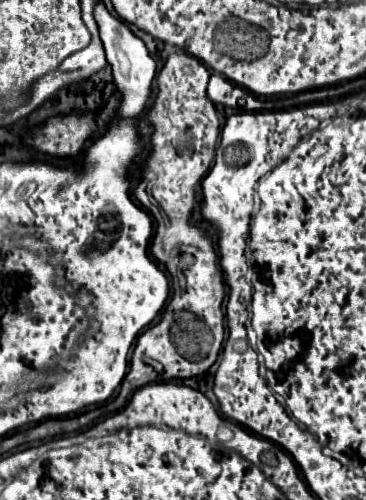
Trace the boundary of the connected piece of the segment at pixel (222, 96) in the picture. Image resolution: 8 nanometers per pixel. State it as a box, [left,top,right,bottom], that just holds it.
[207,74,245,108]

